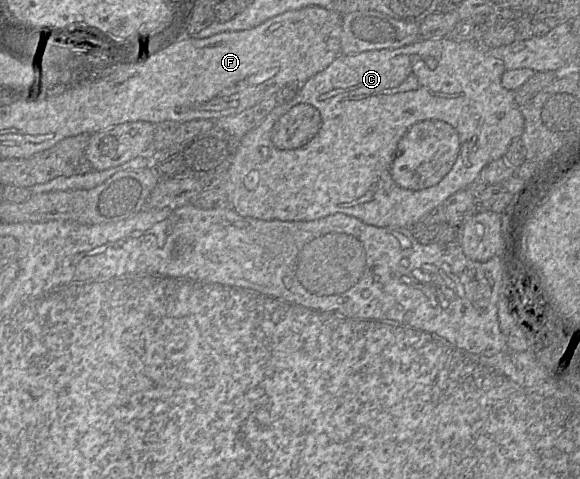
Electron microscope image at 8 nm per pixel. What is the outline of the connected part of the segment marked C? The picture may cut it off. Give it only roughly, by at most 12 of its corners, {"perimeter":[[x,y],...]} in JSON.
{"perimeter":[[480,42],[341,54],[242,137],[254,218],[412,227],[522,136]]}

